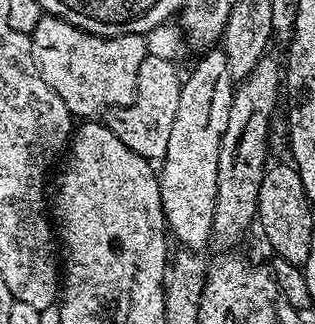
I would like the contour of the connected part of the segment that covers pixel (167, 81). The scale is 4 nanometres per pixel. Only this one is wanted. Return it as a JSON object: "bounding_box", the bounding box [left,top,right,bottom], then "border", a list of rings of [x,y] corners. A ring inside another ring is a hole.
{"bounding_box":[104,55,183,162],"border":[[[147,55],[144,62],[140,62],[140,74],[138,75],[138,99],[129,104],[127,108],[116,108],[107,111],[104,123],[140,158],[151,162],[161,162],[168,150],[168,137],[172,131],[172,122],[176,119],[176,110],[180,107],[180,90],[183,77],[178,76],[174,69],[174,60]]]}

